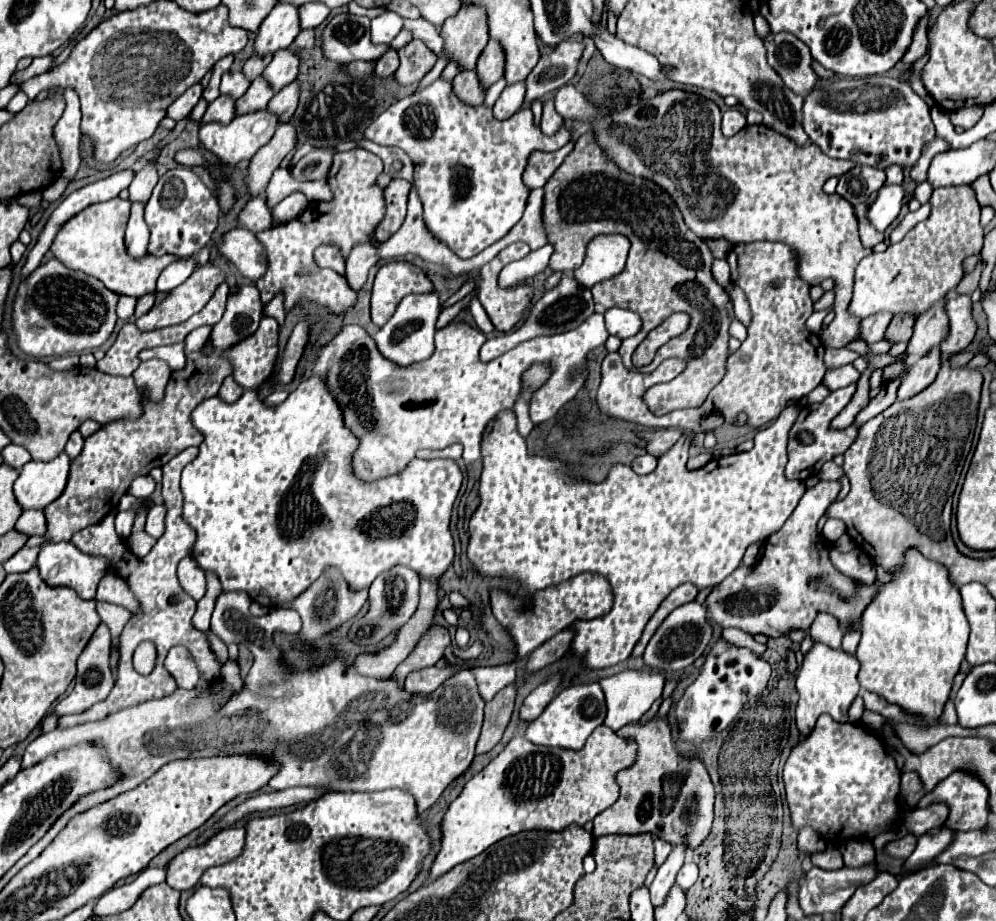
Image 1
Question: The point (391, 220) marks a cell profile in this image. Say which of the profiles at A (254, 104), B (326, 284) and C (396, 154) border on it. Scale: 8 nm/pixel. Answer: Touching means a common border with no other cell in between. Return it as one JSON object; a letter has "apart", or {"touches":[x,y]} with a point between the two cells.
{"A":"apart","B":{"touches":[384,212]},"C":{"touches":[403,179]}}

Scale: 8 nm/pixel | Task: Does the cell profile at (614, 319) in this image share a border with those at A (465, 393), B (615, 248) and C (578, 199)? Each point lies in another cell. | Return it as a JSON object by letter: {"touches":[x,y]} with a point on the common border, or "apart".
{"A":{"touches":[605,325]},"B":"apart","C":{"touches":[630,311]}}

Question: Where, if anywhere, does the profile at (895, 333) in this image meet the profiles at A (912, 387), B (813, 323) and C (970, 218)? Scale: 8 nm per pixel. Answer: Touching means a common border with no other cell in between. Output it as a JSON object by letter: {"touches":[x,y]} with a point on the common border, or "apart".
{"A":"apart","B":"apart","C":{"touches":[905,313]}}

